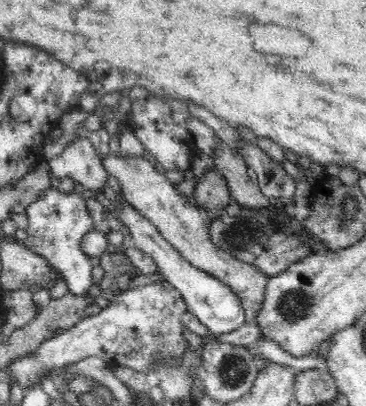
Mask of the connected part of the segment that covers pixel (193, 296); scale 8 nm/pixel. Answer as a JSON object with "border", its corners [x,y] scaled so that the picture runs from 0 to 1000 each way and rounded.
{"border":[[[331,475],[322,478],[322,493],[311,493],[306,502],[325,530],[322,537],[355,562],[352,581],[366,594],[366,608],[421,640],[432,655],[432,670],[443,672],[448,687],[495,722],[511,751],[511,766],[541,781],[574,825],[590,830],[634,818],[669,796],[669,768],[656,734],[617,700],[511,645],[464,603],[464,596],[456,596],[434,576],[426,557],[418,557],[399,534],[388,532]]]}

